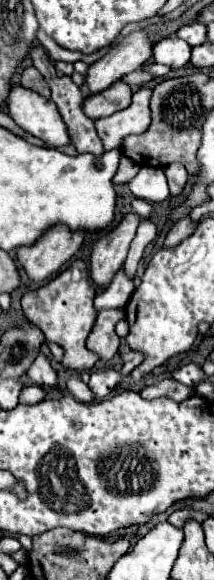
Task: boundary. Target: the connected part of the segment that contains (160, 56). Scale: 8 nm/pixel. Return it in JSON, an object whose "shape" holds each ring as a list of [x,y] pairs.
{"shape":[[[172,36],[154,46],[154,62],[166,64],[170,68],[182,68],[184,64],[190,62],[190,52],[192,52],[190,44],[186,44],[178,36]]]}

